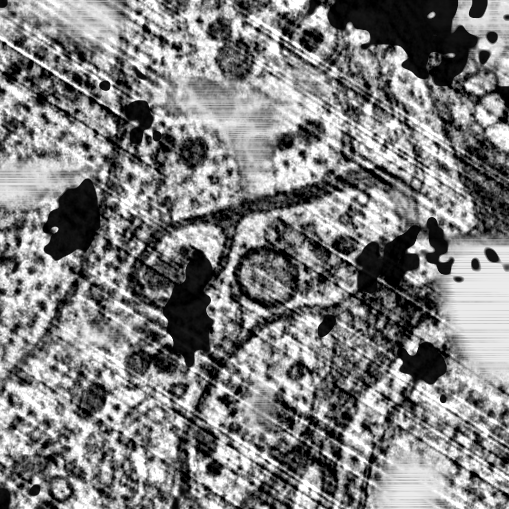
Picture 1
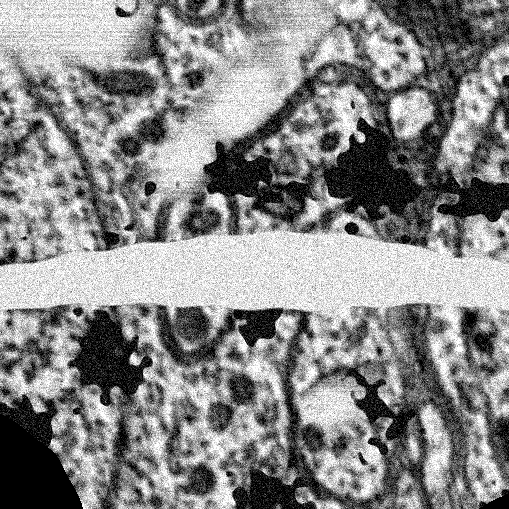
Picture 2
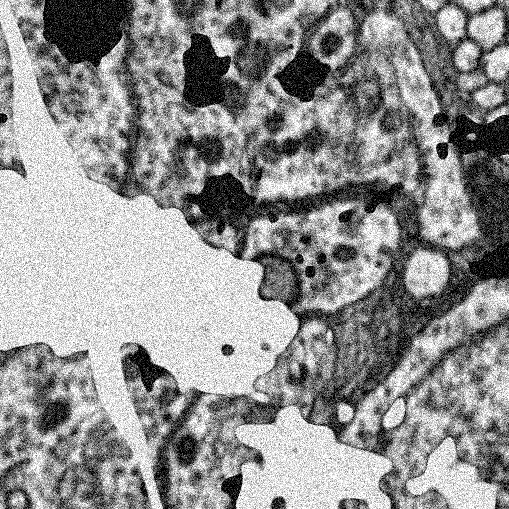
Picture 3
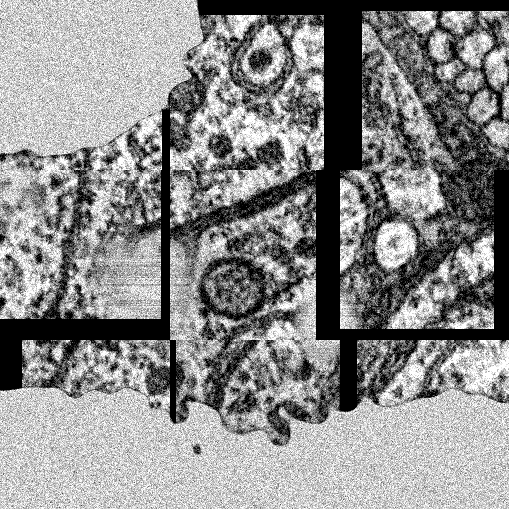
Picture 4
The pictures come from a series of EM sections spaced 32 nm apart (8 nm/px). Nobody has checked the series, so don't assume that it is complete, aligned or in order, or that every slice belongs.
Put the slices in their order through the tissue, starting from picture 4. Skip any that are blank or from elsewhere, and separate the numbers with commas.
4, 1, 3, 2

